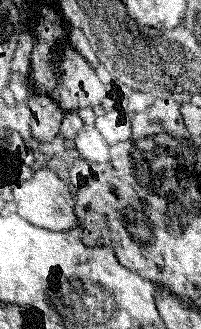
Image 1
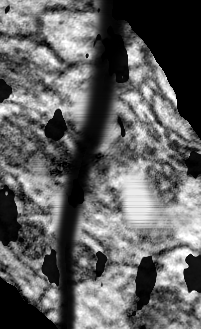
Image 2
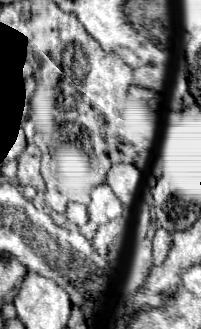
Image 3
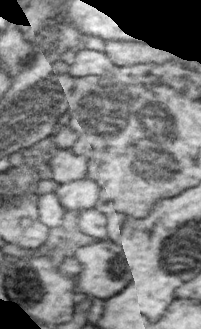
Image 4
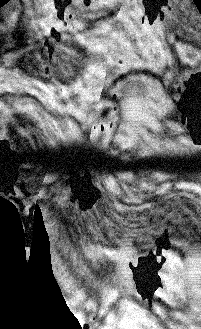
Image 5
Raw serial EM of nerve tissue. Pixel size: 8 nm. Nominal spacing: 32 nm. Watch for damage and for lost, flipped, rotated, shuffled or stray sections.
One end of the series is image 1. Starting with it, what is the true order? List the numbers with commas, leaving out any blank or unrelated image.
1, 5, 4, 3, 2

